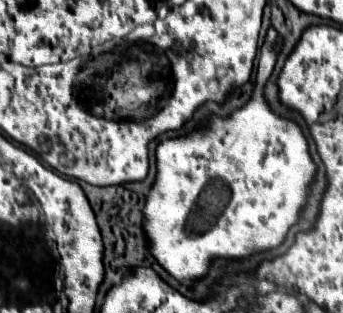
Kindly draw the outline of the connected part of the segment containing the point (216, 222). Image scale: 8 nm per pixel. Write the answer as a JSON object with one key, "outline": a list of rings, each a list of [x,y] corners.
{"outline":[[[270,27],[262,45],[256,89],[242,109],[232,113],[228,119],[214,117],[204,129],[188,137],[168,139],[156,149],[158,177],[148,193],[144,209],[146,237],[150,237],[150,249],[156,261],[178,281],[192,281],[206,275],[210,259],[214,257],[240,259],[254,251],[278,247],[288,229],[298,221],[300,209],[306,205],[308,185],[316,171],[308,153],[308,141],[296,123],[274,115],[262,97],[262,85],[276,63],[276,43],[278,33]]]}

